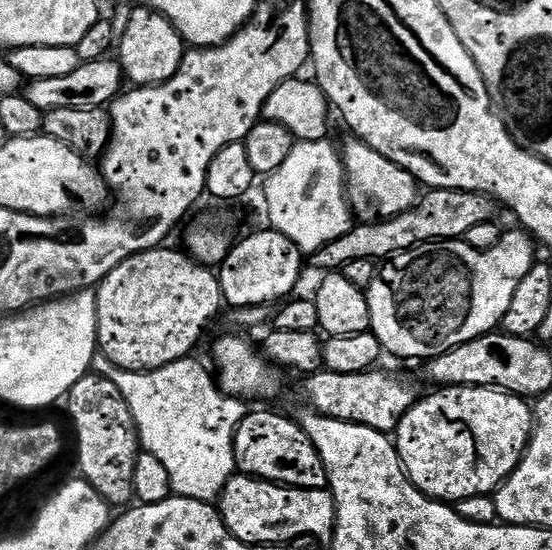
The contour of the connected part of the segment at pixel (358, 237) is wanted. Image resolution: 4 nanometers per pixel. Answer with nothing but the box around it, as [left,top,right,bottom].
[309,187,496,273]

